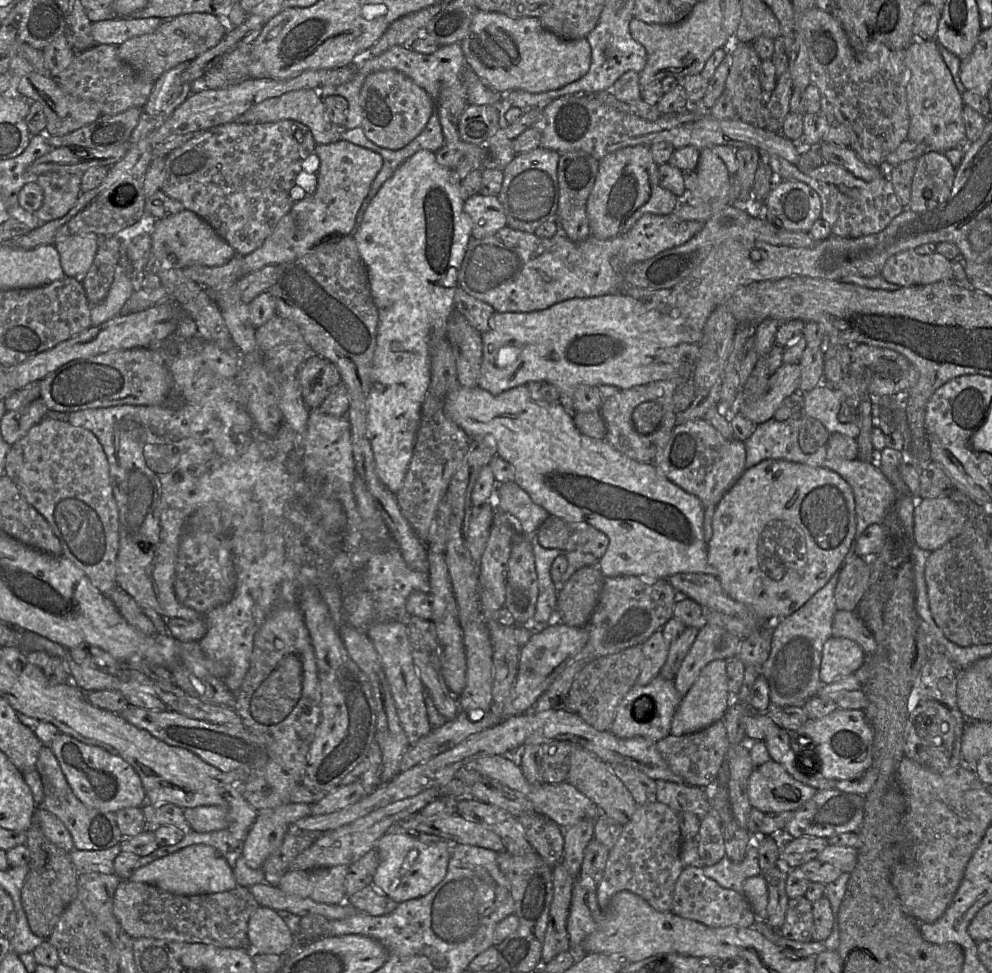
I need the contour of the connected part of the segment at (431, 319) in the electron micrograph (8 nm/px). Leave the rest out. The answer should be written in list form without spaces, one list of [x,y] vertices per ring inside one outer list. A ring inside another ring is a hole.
[[[429,150],[418,151],[400,165],[392,177],[384,182],[376,196],[370,202],[361,223],[353,233],[360,256],[367,269],[371,295],[379,314],[377,342],[371,371],[371,386],[367,398],[368,438],[373,450],[377,475],[381,482],[394,494],[397,494],[400,490],[412,459],[417,432],[420,426],[422,406],[431,385],[429,340],[431,335],[446,336],[447,322],[454,311],[454,295],[458,287],[457,273],[465,256],[468,242],[472,238],[472,220],[463,209],[465,200],[460,194],[460,184],[451,182],[451,173],[452,170],[437,163],[436,153]]]

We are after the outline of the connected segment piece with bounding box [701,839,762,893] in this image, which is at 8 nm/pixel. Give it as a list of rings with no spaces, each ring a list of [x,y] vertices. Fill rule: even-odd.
[[[754,839],[748,845],[745,858],[741,862],[732,862],[724,856],[718,863],[701,869],[705,876],[721,887],[743,893],[744,881],[762,873],[758,863],[758,840]]]

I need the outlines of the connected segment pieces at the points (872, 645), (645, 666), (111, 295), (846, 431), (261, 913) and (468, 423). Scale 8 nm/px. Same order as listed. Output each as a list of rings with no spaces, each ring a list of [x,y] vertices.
[[[836,610],[832,621],[832,636],[856,642],[865,655],[874,653],[877,648],[873,634],[854,611]]]
[[[659,629],[642,645],[637,685],[646,686],[660,674],[667,659],[670,644],[671,642],[665,639],[662,629]]]
[[[117,269],[113,282],[105,299],[90,305],[91,326],[100,325],[120,314],[124,303],[131,297],[135,289],[135,280]]]
[[[820,383],[804,395],[804,412],[807,416],[818,420],[829,434],[840,433],[856,439],[859,428],[854,423],[842,423],[838,419],[841,408],[841,393],[831,386]]]
[[[259,906],[248,922],[250,948],[261,954],[285,954],[293,943],[294,935],[277,911]]]
[[[458,385],[448,394],[444,411],[471,439],[492,435],[497,444],[496,454],[514,468],[513,482],[550,516],[586,522],[608,537],[608,548],[598,562],[605,578],[639,576],[647,580],[667,580],[683,572],[716,576],[715,569],[708,563],[708,545],[703,529],[705,508],[700,499],[668,480],[653,462],[638,462],[616,450],[606,440],[581,434],[573,422],[572,414],[561,402],[538,403],[531,398],[527,385],[514,387],[498,395],[492,395],[480,387]]]

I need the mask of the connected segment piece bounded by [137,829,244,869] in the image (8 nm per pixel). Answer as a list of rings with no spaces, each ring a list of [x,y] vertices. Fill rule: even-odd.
[[[228,829],[207,833],[198,833],[192,830],[191,832],[184,834],[184,837],[179,843],[172,846],[159,846],[151,854],[140,857],[137,862],[137,869],[159,858],[195,844],[204,844],[215,848],[227,861],[230,868],[233,869],[236,861],[242,856],[244,839],[238,835],[234,835]]]

